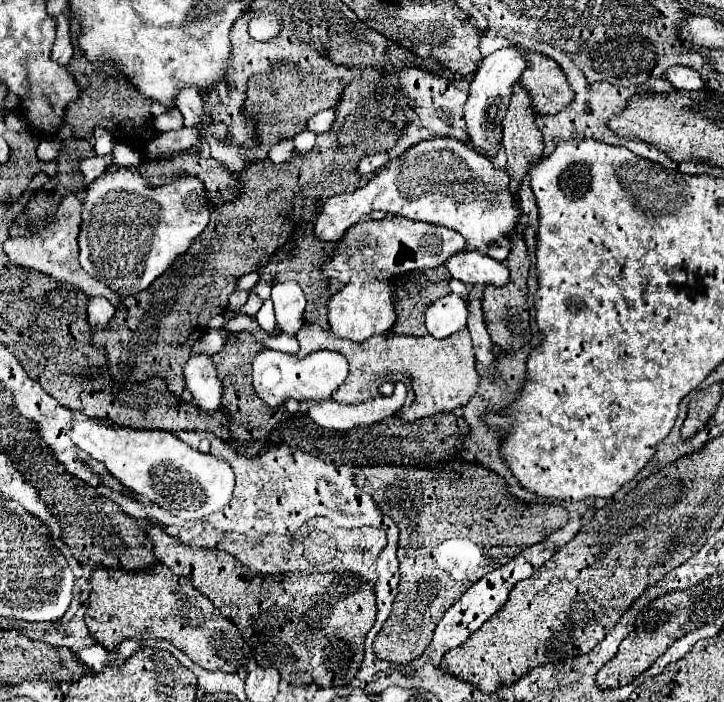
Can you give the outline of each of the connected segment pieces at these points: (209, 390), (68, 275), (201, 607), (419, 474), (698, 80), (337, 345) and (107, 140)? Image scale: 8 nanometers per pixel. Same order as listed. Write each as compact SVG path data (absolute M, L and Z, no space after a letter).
M194 355L184 367L184 383L186 389L192 393L196 405L206 413L214 415L220 407L222 397L222 383L216 377L216 369L212 359L206 355Z
M74 193L66 195L60 201L58 209L50 215L50 219L40 229L36 229L36 233L32 237L24 237L24 235L10 237L4 243L4 251L10 257L10 261L16 265L22 265L26 269L36 269L36 271L46 273L62 283L78 285L88 297L92 297L92 295L110 297L110 301L114 301L114 307L118 307L118 295L114 295L100 281L96 281L88 273L84 273L84 269L78 263L78 239L76 237L78 237L78 221L80 221L78 213L80 211L82 211L82 203L78 201L78 197Z
M160 563L154 569L150 569L150 573L94 569L90 585L92 585L92 595L86 611L86 625L90 635L102 647L106 647L106 651L114 651L124 639L154 637L154 639L168 639L180 651L184 651L196 665L208 671L218 669L224 673L236 673L252 659L252 651L248 643L242 641L242 633L238 633L238 629L234 629L234 625L230 625L230 621L226 621L226 617L222 617L218 609L214 609L212 601L208 601L208 597L202 597L202 593L198 593L198 589L190 585L190 581L182 577L174 577L174 573L170 573L170 569L166 569Z
M458 457L458 461L438 465L438 469L406 469L406 475L400 471L400 465L368 465L366 469L362 467L354 471L354 485L370 497L376 497L380 511L400 527L400 589L396 603L392 605L392 613L374 641L376 657L390 663L410 663L430 645L432 633L440 621L438 613L442 613L442 609L432 609L432 601L436 605L436 597L448 597L456 601L456 597L462 597L482 575L500 569L510 561L510 557L544 541L544 537L568 521L568 511L564 507L524 503L510 491L510 485L502 475L486 469L484 465L474 465L474 461L462 461L462 457Z
M682 65L670 67L664 77L666 77L676 89L684 89L684 91L700 91L700 89L704 89L702 77L700 77L694 69L688 69L688 67L682 67Z
M304 323L298 333L300 333L300 351L296 357L306 357L314 351L328 349L328 351L338 351L348 359L350 375L344 381L342 389L338 389L338 393L334 393L332 397L338 403L362 403L378 397L380 395L378 387L382 383L406 381L408 387L410 383L414 385L410 387L414 389L414 395L412 391L408 393L404 407L398 413L406 421L414 421L420 417L430 417L434 413L460 409L478 391L480 375L474 365L472 341L466 327L446 339L436 339L432 335L408 337L408 335L396 335L396 333L382 333L382 335L372 335L364 343L334 337L330 331L318 327L316 323Z
M94 129L94 135L96 135L96 145L94 145L96 155L100 157L110 155L114 147L114 139L110 137L110 133L106 133L106 129Z

